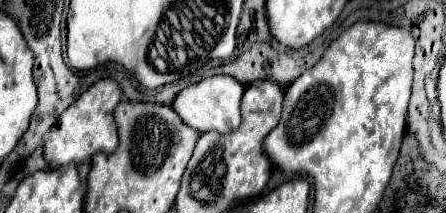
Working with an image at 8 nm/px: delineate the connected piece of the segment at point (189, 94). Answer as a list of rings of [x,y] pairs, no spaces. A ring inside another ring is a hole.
[[[215,75],[209,79],[203,79],[195,85],[185,87],[173,101],[173,109],[177,115],[193,129],[199,133],[207,131],[217,131],[217,133],[231,133],[241,125],[241,113],[239,113],[239,103],[243,95],[243,85],[235,81],[229,75]]]

